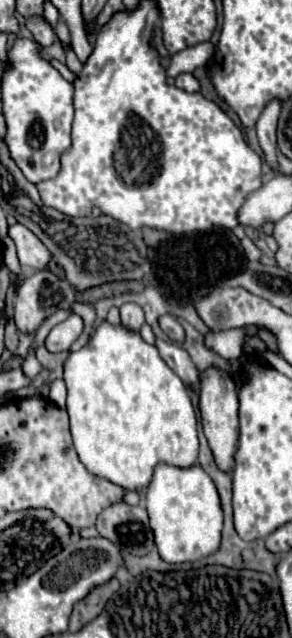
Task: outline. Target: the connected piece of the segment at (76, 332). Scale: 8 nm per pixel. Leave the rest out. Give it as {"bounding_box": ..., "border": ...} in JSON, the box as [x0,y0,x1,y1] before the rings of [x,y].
{"bounding_box":[44,315,82,353],"border":[[[70,315],[66,321],[52,327],[44,345],[50,353],[68,351],[70,345],[80,337],[80,333],[82,333],[82,319],[78,315]]]}

